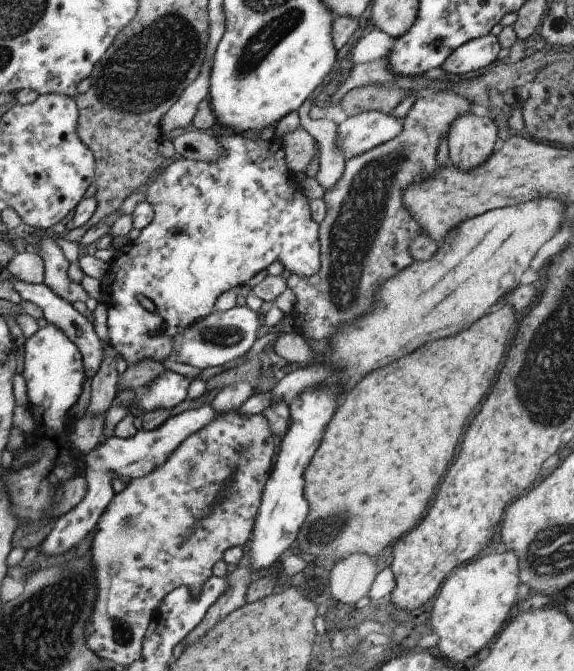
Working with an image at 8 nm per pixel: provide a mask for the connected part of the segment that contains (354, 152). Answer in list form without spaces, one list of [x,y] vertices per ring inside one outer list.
[[[362,111],[352,113],[351,117],[346,118],[336,126],[337,130],[334,142],[336,143],[336,148],[340,151],[340,154],[345,158],[346,161],[347,159],[360,155],[362,152],[365,152],[366,150],[369,150],[382,142],[388,141],[400,131],[401,125],[402,119],[400,116],[395,116],[393,112],[388,113],[387,115],[385,113],[380,113],[379,111]]]

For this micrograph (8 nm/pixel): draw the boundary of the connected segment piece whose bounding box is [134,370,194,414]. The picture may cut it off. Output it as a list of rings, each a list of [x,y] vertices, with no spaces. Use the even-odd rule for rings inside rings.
[[[167,370],[149,386],[134,390],[137,406],[143,410],[143,414],[155,409],[170,410],[185,398],[187,386],[193,379]]]

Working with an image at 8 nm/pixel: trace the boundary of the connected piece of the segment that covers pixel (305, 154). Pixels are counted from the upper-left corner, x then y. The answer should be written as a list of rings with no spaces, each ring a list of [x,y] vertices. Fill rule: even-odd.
[[[299,129],[292,134],[285,134],[282,140],[284,161],[291,174],[305,171],[311,157],[317,153],[317,144],[310,133]]]

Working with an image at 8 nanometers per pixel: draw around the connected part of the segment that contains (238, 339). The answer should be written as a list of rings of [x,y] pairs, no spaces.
[[[234,306],[226,311],[214,310],[204,319],[193,323],[191,327],[182,329],[172,337],[173,353],[171,359],[183,364],[190,364],[195,368],[203,369],[207,366],[223,366],[245,355],[253,346],[259,328],[259,316],[255,311],[243,306]]]

